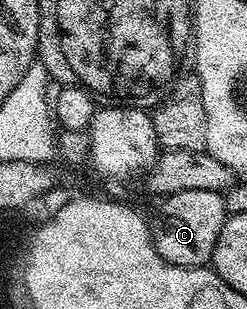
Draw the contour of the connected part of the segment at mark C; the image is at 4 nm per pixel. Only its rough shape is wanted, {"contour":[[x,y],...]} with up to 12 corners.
{"contour":[[182,190],[159,201],[152,245],[183,268],[212,263],[224,197]]}

